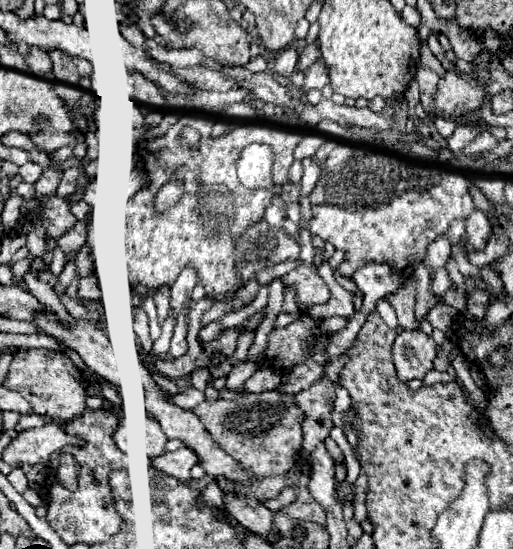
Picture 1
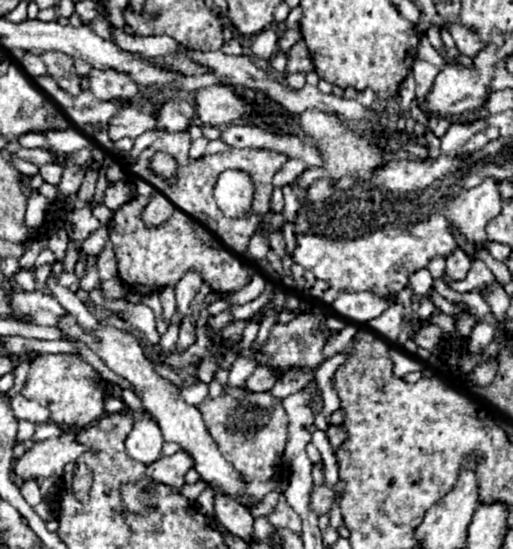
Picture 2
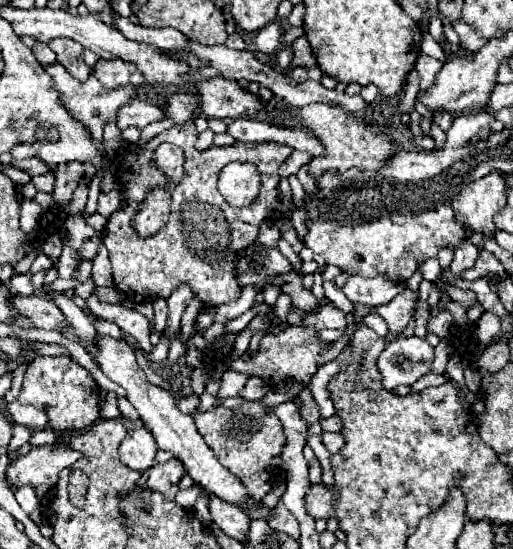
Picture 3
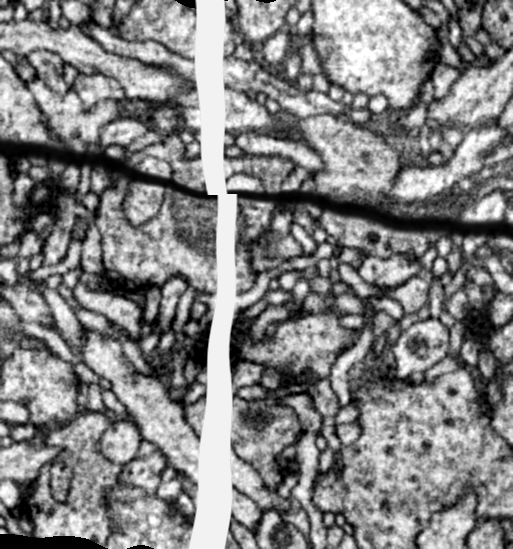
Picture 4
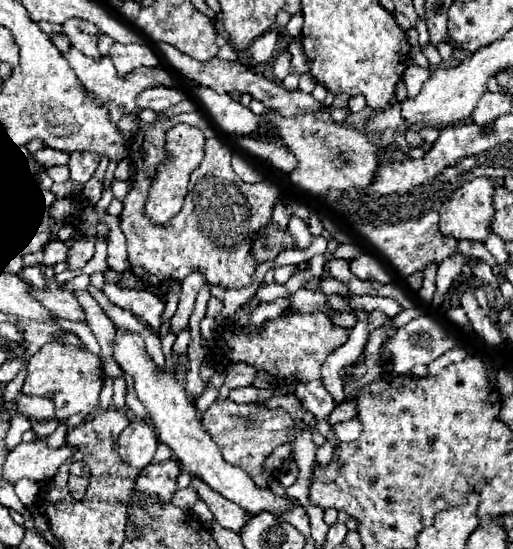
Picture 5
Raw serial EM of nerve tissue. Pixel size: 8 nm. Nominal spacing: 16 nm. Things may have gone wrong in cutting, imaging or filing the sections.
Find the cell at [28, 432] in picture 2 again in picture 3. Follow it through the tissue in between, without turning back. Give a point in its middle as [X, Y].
[21, 435]

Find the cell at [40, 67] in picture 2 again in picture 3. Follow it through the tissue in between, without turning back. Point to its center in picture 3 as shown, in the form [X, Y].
[47, 56]

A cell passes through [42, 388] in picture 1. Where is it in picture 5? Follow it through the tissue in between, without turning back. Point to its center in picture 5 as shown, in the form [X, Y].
[74, 380]

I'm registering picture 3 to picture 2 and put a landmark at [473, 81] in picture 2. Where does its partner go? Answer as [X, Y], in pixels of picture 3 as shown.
[477, 76]

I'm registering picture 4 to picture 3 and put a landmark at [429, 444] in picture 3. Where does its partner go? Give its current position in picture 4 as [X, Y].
[442, 437]

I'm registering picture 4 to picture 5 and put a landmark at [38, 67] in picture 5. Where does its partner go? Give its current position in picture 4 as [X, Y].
[4, 100]

